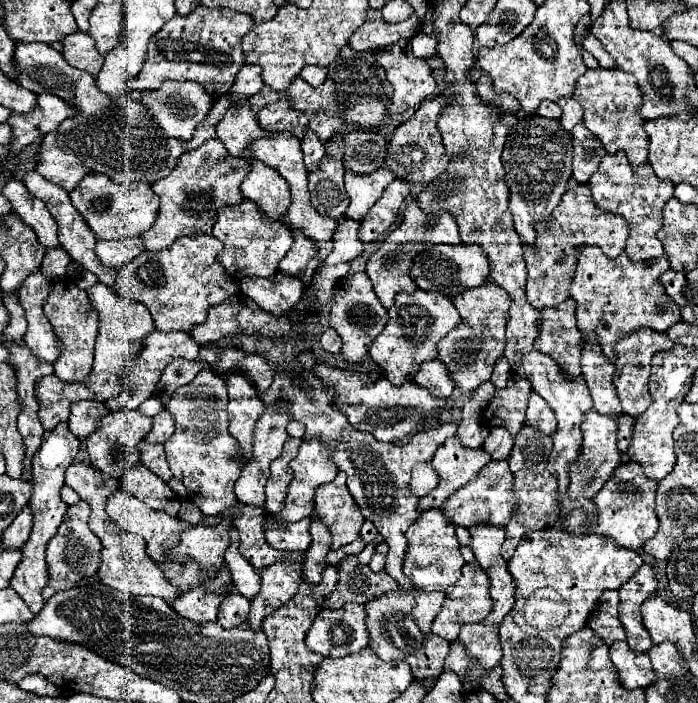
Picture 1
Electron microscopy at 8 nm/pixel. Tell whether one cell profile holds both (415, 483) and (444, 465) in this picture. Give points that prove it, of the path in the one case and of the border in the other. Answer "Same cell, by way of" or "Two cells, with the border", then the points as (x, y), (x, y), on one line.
Two cells, with the border (419, 499), (428, 497), (432, 490), (435, 490), (440, 483), (439, 474), (434, 470), (431, 461)

